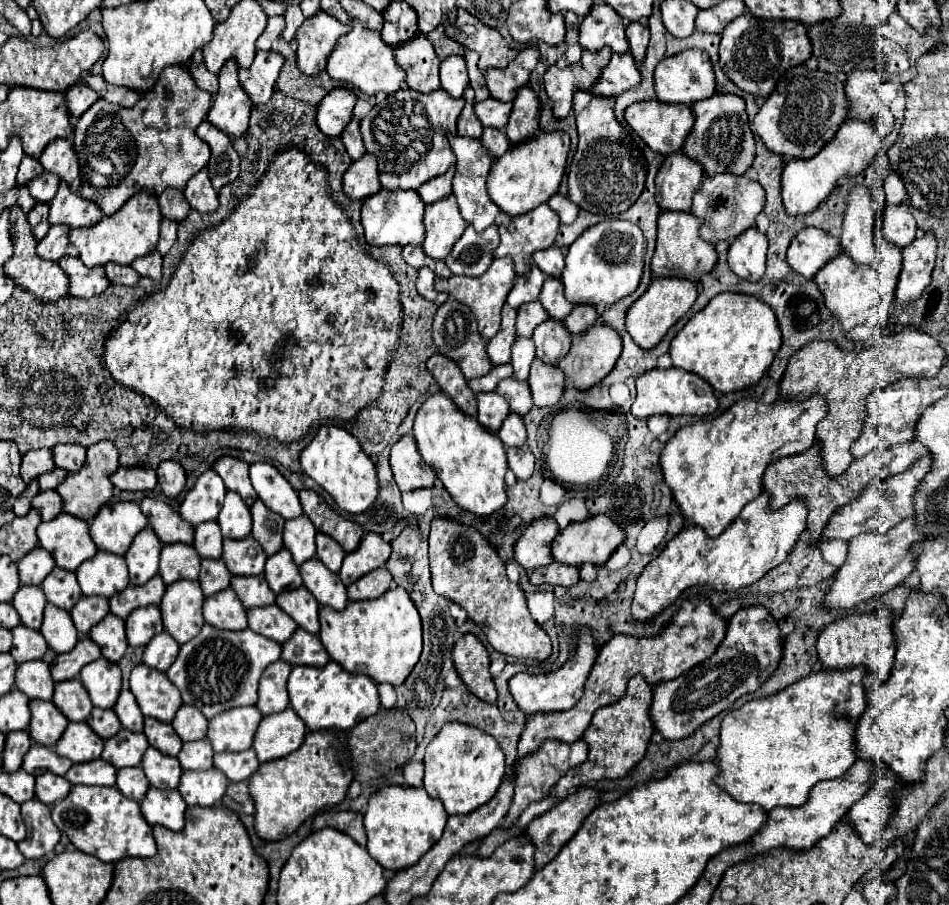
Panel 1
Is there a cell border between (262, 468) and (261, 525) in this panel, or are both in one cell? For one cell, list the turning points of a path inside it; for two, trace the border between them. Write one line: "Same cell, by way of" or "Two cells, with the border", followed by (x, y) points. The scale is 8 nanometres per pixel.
Two cells, with the border (259, 500), (262, 500), (262, 503), (268, 509), (278, 513), (285, 520)

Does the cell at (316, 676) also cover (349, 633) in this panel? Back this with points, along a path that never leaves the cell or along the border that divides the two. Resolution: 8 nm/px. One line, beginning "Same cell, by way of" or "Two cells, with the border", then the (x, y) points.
Two cells, with the border (331, 660), (337, 661), (347, 672), (366, 675), (366, 677), (370, 677), (377, 684)

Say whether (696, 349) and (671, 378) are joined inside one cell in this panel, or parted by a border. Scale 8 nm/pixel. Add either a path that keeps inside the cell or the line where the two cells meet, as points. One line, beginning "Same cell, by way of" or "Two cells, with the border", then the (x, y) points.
Two cells, with the border (673, 366), (699, 375), (718, 394)

